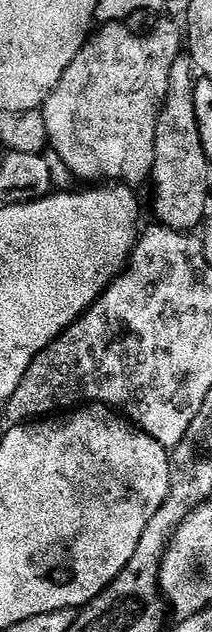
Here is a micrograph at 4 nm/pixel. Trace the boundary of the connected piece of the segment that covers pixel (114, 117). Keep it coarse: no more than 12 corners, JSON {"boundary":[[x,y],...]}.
{"boundary":[[100,25],[41,107],[87,184],[139,188],[184,31]]}

